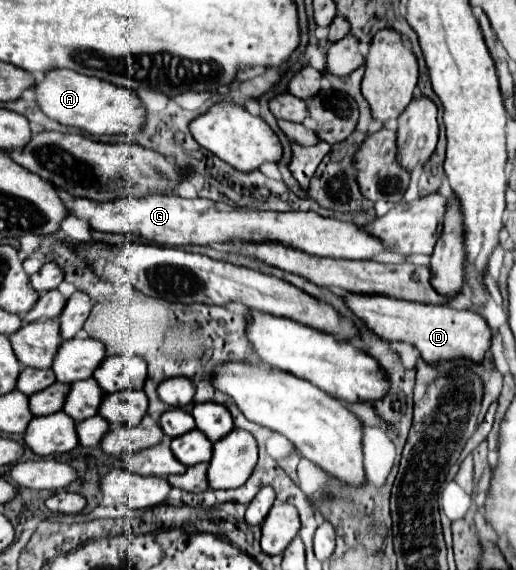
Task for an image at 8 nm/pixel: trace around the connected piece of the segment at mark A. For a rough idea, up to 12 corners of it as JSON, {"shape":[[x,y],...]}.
{"shape":[[54,68],[36,80],[48,118],[90,134],[136,134],[132,90]]}

